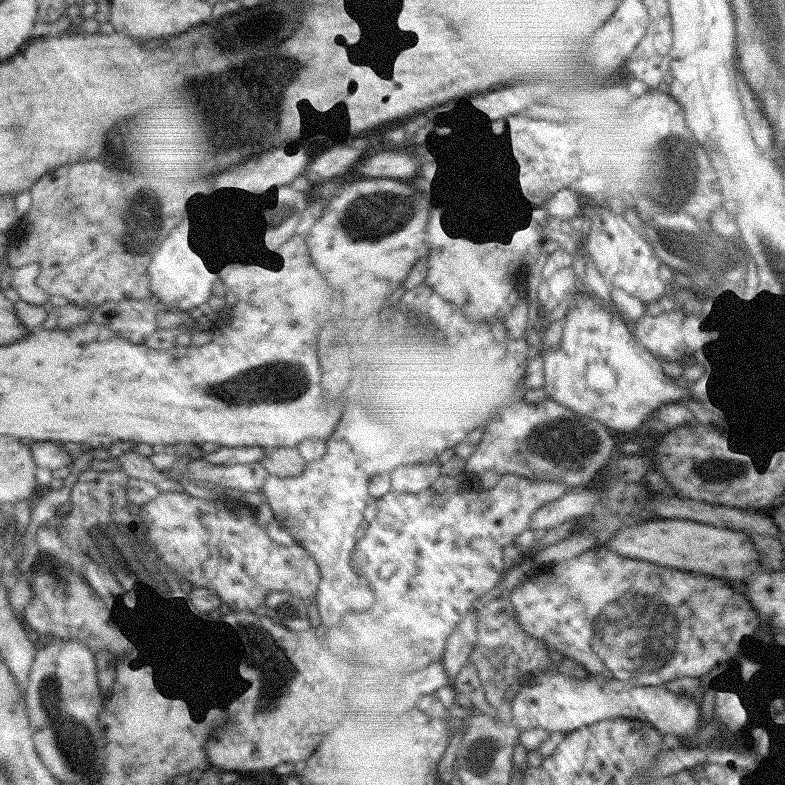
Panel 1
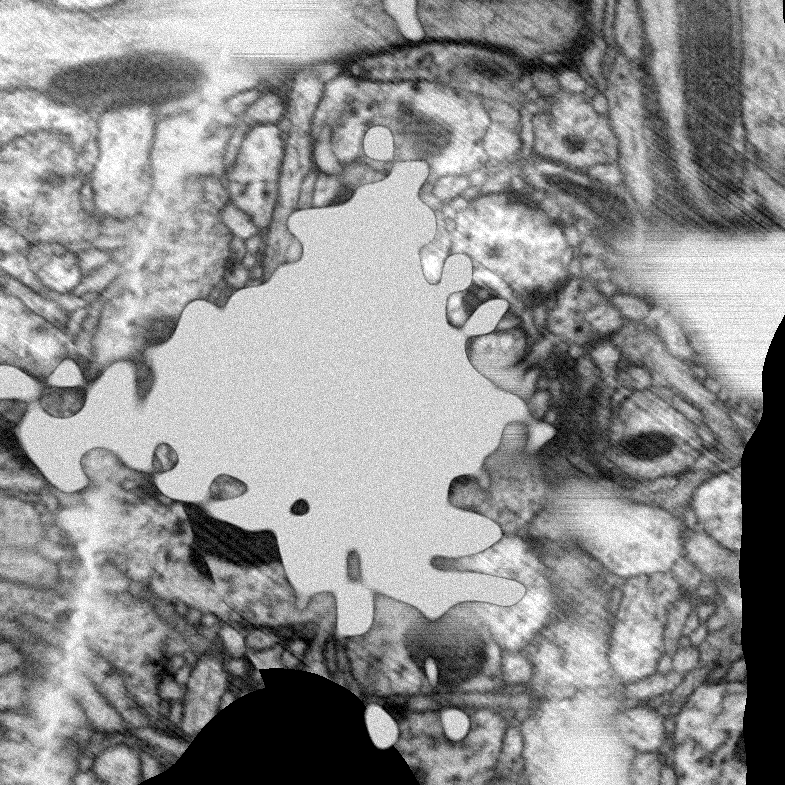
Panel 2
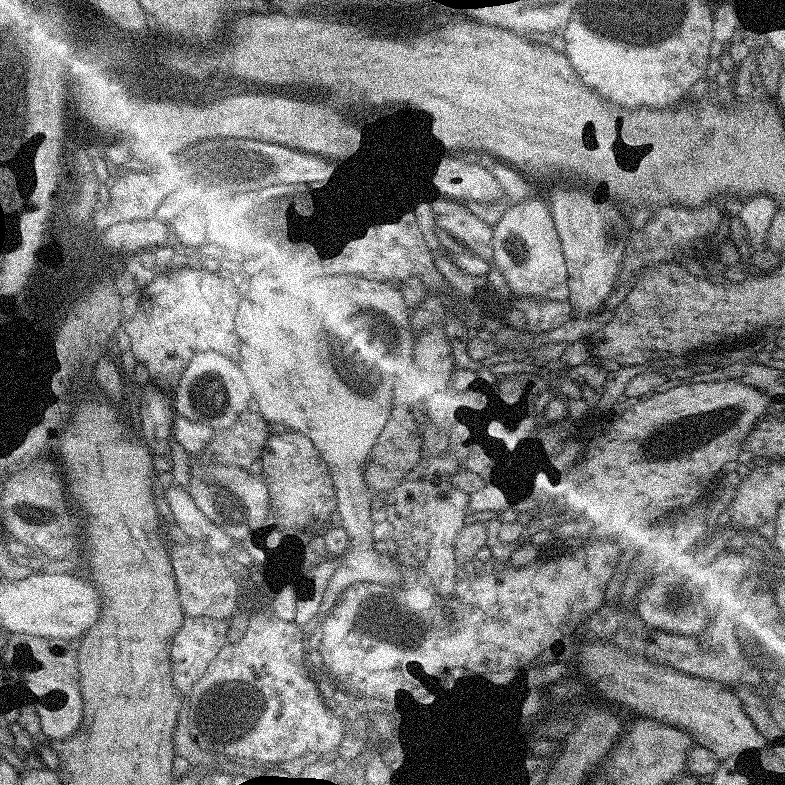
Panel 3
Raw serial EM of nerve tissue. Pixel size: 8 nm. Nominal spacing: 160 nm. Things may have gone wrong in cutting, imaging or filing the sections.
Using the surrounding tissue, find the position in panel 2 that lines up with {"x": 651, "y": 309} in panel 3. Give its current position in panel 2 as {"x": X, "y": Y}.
{"x": 57, "y": 178}

